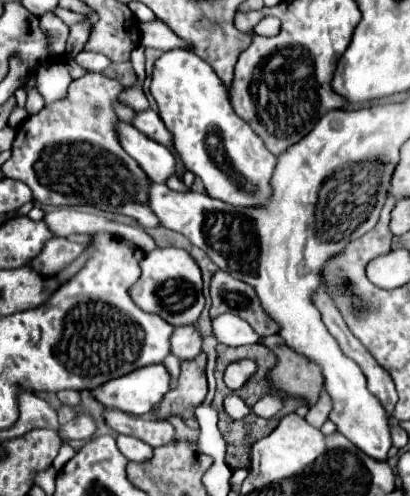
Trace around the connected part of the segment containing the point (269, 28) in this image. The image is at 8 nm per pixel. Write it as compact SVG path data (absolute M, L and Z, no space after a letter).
M268 16L263 18L255 27L254 32L259 35L273 36L278 34L281 22L278 18Z

